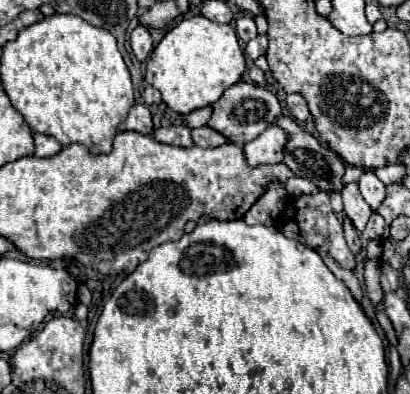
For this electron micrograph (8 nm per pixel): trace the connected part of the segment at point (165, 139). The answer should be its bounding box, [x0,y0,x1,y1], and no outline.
[153,126,193,146]

